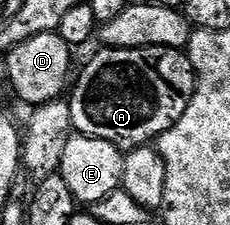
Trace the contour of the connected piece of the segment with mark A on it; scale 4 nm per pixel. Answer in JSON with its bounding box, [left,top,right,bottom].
[67,47,197,150]

